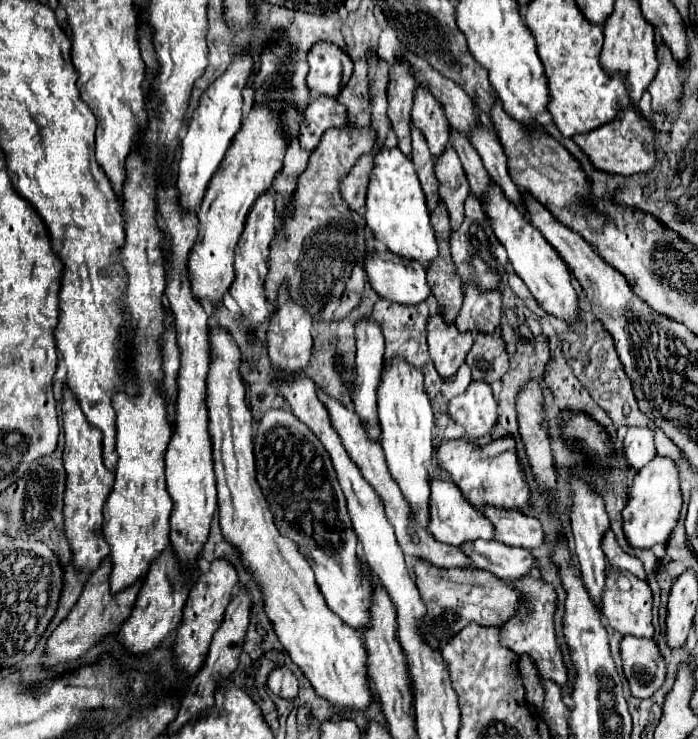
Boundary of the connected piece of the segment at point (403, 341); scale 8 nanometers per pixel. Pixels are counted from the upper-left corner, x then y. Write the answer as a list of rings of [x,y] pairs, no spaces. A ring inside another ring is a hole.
[[[380,298],[374,304],[372,318],[382,326],[382,332],[386,338],[384,358],[390,360],[392,356],[404,356],[406,360],[410,360],[410,364],[418,364],[418,368],[424,372],[424,378],[426,378],[428,396],[436,396],[440,392],[440,386],[444,380],[438,376],[432,360],[430,360],[430,354],[428,354],[428,344],[426,344],[426,324],[430,318],[428,304],[426,302],[422,302],[422,304],[394,304],[390,300]]]

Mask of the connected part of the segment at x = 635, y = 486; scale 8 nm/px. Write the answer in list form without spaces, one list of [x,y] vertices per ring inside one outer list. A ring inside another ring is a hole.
[[[656,456],[636,474],[632,486],[628,488],[628,504],[622,512],[624,520],[622,528],[628,544],[634,548],[652,548],[656,544],[666,542],[678,522],[680,508],[682,508],[682,494],[676,464],[670,458]]]

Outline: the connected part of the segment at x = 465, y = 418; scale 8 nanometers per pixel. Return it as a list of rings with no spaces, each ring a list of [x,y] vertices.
[[[482,380],[472,382],[468,390],[452,398],[448,406],[448,414],[456,424],[466,428],[466,440],[470,442],[486,436],[492,430],[498,416],[496,410],[498,404],[494,400],[492,386]]]

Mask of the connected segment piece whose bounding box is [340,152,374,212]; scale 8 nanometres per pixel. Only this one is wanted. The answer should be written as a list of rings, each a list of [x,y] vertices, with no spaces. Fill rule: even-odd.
[[[374,152],[362,156],[346,176],[340,180],[340,194],[344,202],[348,204],[350,210],[362,212],[364,208],[364,196],[366,196],[366,184],[368,184],[368,174],[370,174],[370,164],[372,164]]]

